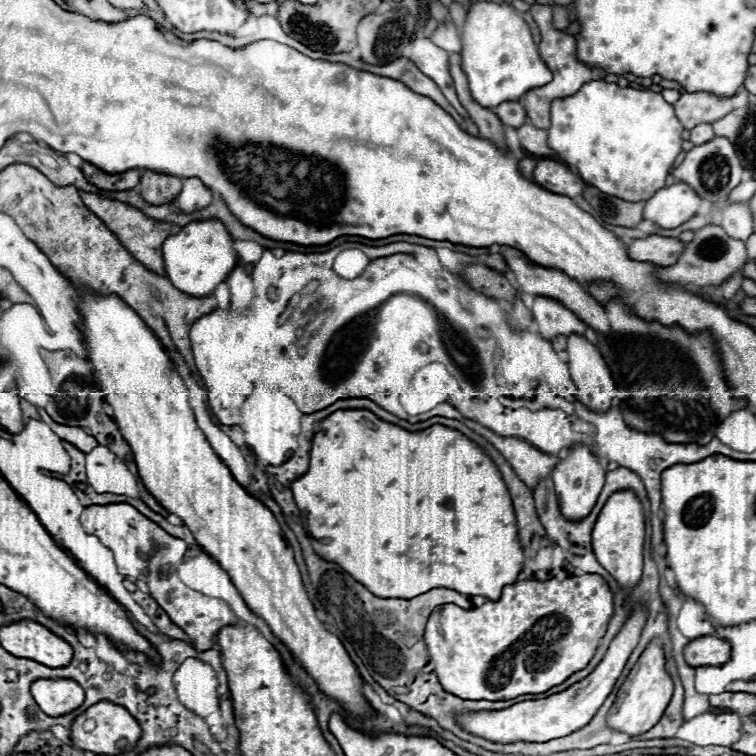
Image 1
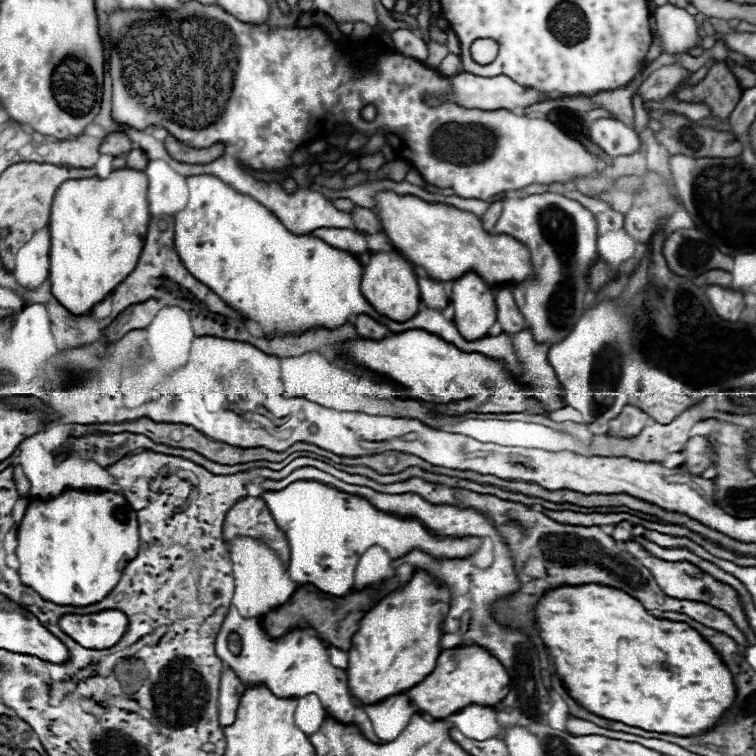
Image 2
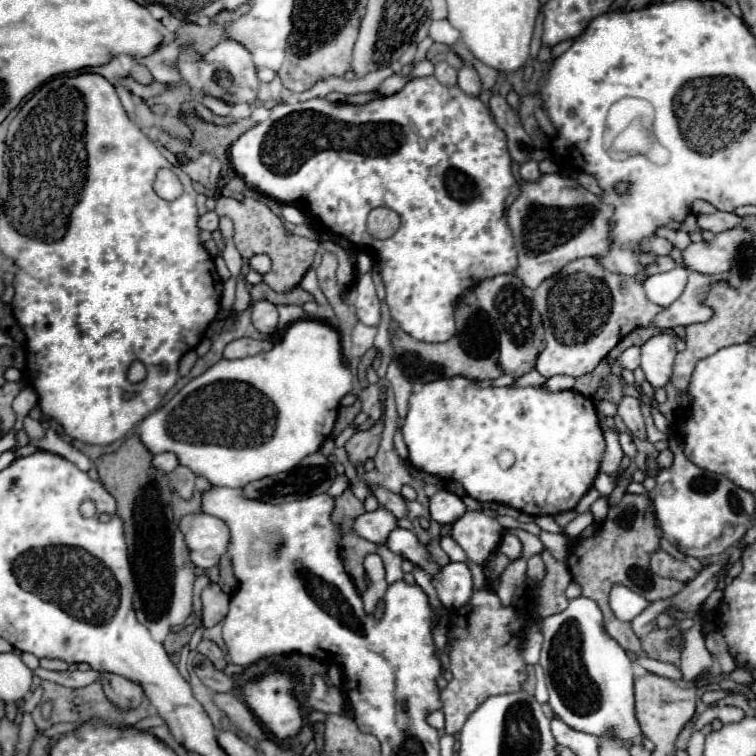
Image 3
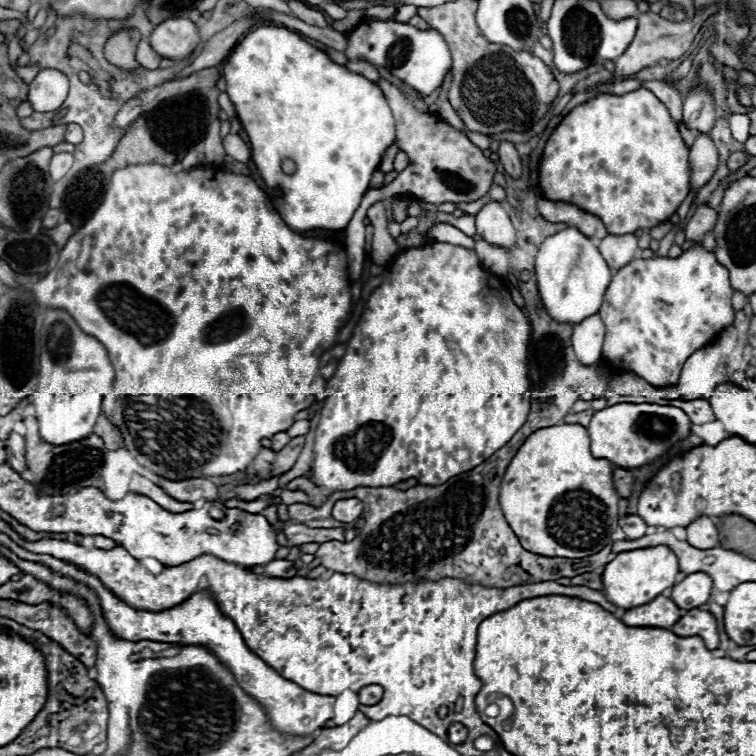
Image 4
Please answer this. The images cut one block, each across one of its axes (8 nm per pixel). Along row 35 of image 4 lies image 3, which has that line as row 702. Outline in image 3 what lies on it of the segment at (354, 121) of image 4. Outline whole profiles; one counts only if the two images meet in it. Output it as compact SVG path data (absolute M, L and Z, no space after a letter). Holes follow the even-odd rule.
M268 674L262 680L248 682L244 686L244 698L246 698L248 708L256 714L260 724L270 734L274 734L278 740L294 736L300 730L300 726L302 726L300 704L296 702L296 698L292 694L292 688L294 688L294 680L290 676L284 676L284 674Z

